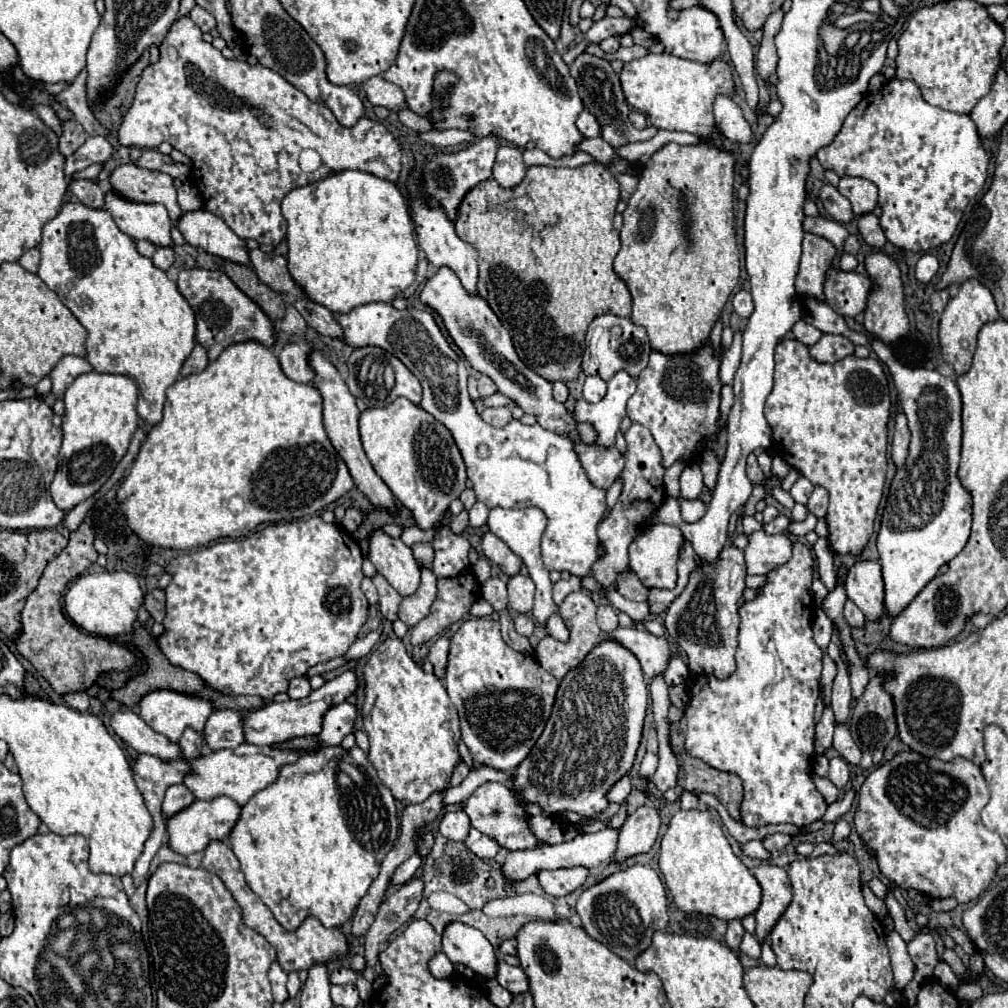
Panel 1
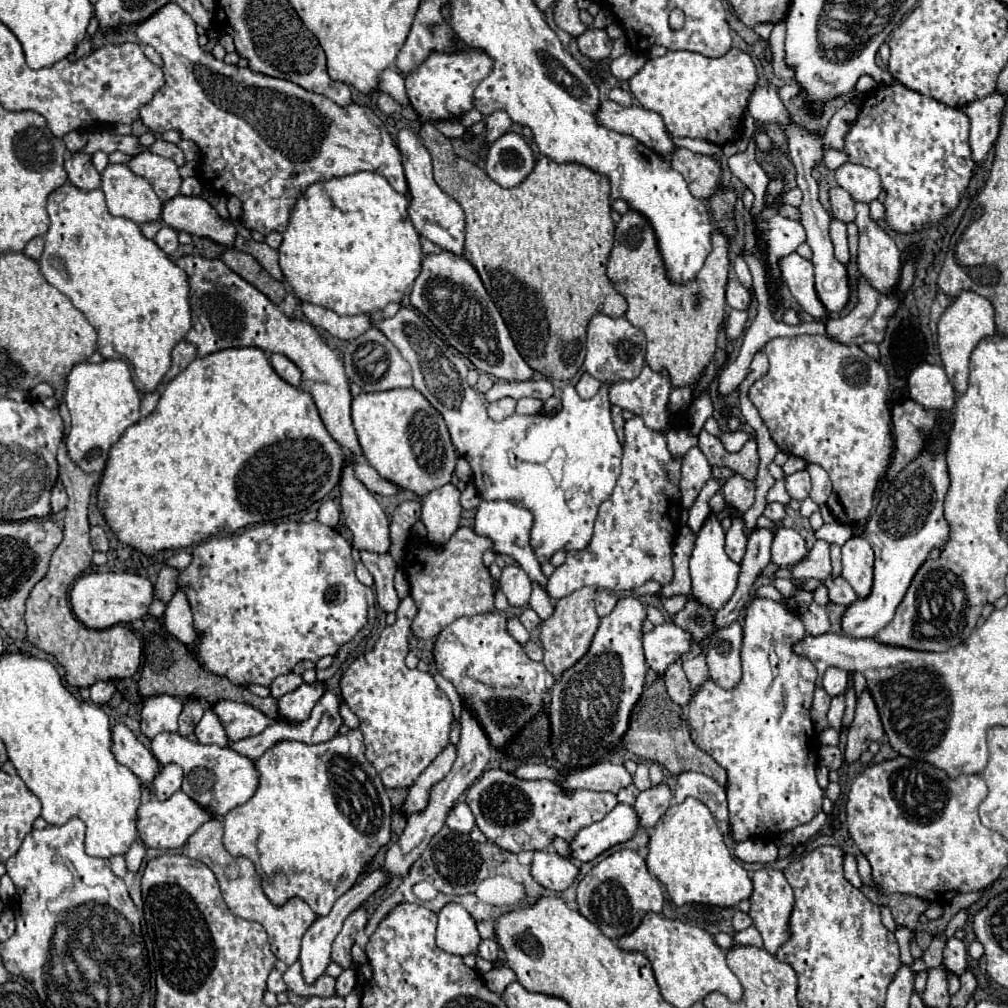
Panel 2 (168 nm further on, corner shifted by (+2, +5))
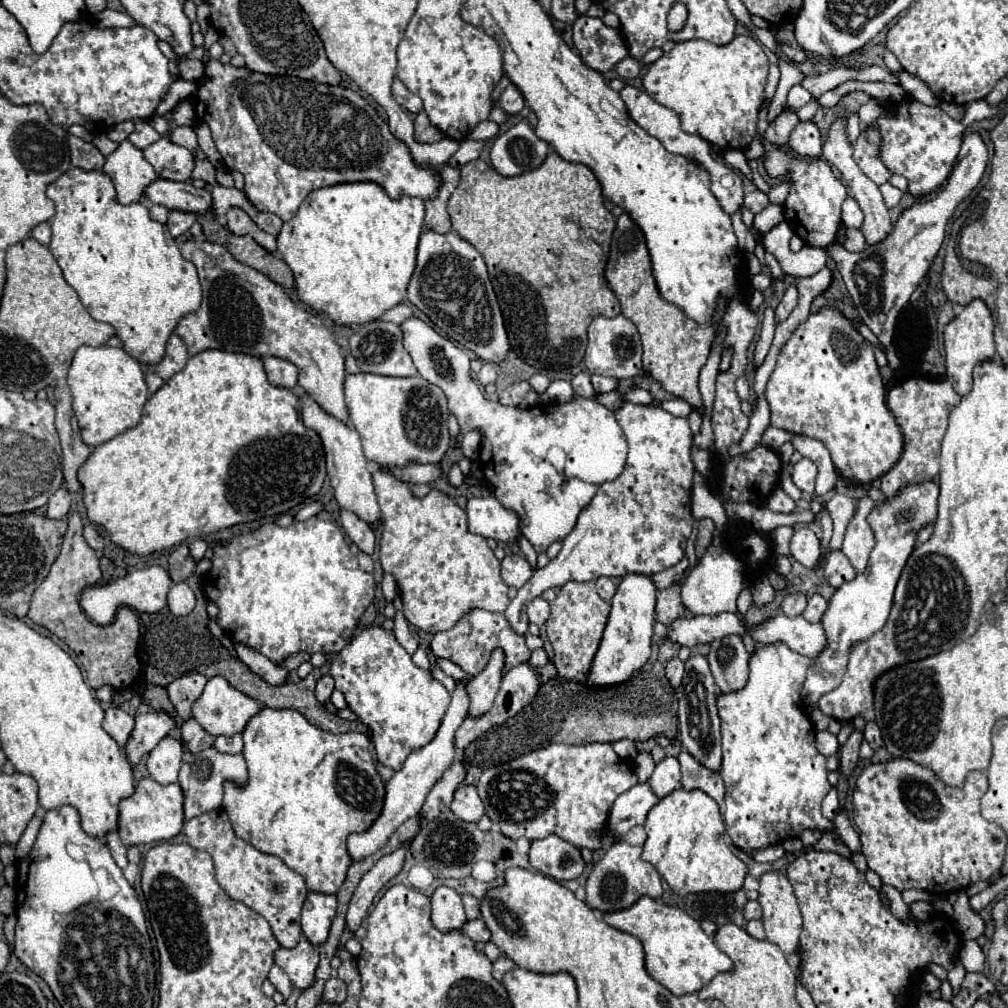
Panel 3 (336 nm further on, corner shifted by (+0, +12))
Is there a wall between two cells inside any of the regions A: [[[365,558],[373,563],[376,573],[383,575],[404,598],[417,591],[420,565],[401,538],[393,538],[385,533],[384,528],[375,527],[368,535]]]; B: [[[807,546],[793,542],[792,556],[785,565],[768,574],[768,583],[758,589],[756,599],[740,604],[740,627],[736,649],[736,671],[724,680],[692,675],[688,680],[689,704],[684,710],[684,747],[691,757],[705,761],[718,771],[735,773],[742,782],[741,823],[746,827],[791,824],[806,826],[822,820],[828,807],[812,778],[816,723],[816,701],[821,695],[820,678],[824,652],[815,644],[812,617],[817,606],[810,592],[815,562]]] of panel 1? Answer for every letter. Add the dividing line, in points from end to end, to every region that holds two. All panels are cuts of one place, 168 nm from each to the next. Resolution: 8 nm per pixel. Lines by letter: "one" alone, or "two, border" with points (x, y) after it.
A: one
B: one

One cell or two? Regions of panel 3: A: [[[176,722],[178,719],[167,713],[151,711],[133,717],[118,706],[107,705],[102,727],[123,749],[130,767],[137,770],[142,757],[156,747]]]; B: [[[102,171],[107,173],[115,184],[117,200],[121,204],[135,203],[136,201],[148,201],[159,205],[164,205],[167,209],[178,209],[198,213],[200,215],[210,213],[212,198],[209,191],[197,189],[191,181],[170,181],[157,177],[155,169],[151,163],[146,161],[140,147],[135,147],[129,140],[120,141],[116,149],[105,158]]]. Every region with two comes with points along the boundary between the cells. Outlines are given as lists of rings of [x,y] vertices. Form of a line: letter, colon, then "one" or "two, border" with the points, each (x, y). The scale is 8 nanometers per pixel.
A: two, border (134, 717), (128, 739), (121, 747)
B: two, border (157, 178), (144, 189), (143, 197), (145, 200)

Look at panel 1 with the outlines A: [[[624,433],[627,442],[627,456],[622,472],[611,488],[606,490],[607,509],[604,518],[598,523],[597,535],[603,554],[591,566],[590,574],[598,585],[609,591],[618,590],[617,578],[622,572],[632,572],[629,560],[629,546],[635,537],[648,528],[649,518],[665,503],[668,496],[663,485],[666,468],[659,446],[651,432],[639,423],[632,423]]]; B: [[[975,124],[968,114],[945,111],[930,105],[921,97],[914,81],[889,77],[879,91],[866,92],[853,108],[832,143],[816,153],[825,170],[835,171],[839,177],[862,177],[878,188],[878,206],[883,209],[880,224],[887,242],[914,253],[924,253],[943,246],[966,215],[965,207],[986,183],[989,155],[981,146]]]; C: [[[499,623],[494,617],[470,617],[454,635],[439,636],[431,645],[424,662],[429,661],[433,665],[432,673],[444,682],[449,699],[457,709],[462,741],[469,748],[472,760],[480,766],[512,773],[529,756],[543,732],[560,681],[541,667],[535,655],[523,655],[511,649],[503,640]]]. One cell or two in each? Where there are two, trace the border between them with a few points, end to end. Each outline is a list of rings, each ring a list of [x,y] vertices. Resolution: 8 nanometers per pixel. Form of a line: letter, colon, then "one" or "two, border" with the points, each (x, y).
A: two, border (621, 479), (619, 496), (604, 516)
B: one
C: two, border (449, 635), (449, 647), (443, 680)

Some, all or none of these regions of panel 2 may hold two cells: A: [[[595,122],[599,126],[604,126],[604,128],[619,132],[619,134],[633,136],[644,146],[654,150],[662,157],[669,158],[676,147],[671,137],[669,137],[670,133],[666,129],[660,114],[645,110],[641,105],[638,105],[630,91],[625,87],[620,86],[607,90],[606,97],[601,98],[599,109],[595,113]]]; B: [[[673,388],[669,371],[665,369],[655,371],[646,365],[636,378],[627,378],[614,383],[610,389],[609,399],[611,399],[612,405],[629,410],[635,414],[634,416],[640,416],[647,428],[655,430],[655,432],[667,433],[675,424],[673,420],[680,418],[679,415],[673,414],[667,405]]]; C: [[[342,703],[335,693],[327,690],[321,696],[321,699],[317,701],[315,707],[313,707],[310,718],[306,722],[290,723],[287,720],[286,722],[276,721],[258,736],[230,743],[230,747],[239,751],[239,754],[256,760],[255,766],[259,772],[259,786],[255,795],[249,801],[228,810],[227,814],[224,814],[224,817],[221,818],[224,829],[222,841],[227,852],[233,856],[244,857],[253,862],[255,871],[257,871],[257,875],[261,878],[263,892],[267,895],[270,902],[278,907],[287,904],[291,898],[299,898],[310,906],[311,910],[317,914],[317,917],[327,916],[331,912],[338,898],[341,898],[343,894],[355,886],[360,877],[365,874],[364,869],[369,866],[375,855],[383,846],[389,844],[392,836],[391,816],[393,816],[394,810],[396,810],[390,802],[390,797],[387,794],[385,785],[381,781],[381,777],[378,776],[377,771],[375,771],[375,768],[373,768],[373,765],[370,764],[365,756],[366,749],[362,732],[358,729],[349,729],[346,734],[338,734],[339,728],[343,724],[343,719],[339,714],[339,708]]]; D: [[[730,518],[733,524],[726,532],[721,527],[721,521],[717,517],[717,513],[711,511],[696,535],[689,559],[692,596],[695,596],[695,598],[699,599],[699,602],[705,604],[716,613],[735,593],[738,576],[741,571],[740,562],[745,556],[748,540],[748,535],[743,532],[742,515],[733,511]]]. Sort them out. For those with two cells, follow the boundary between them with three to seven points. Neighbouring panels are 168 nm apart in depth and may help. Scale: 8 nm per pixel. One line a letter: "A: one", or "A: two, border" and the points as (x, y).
A: two, border (605, 97), (620, 105), (629, 106), (635, 103)
B: one
C: two, border (338, 734), (331, 739), (316, 744), (309, 744), (298, 740), (279, 741), (256, 760)
D: two, border (726, 532), (723, 549), (733, 561), (739, 564)

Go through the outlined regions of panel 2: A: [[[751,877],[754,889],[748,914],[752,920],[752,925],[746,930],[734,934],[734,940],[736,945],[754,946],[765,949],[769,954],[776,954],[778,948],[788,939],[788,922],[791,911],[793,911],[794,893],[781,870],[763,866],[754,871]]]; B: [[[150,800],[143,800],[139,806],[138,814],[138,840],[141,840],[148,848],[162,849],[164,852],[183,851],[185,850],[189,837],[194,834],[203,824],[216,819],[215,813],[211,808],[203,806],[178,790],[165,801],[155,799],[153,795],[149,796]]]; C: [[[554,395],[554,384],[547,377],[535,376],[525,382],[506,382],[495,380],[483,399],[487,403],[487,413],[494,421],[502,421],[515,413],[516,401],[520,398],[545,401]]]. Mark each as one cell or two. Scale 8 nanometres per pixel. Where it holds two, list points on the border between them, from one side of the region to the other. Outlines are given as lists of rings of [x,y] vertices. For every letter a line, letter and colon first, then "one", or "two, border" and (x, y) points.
A: two, border (752, 924), (760, 934), (764, 948)
B: one
C: two, border (515, 401), (511, 397), (506, 396), (487, 404)

